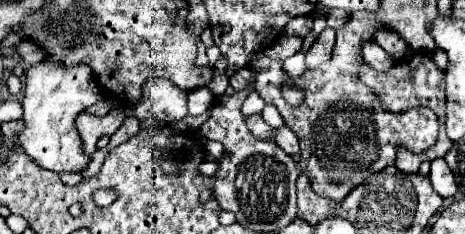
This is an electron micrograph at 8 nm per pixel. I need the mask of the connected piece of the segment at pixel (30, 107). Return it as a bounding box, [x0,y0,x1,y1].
[20,59,104,173]

